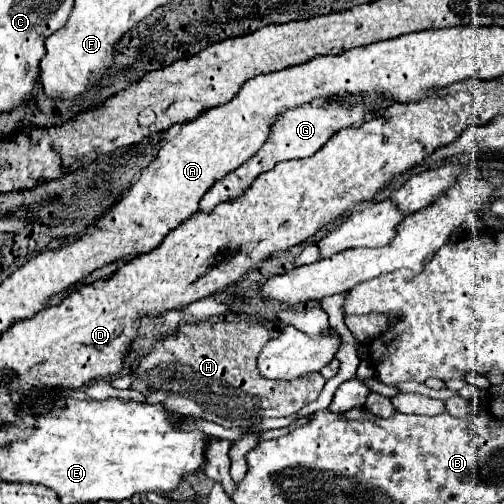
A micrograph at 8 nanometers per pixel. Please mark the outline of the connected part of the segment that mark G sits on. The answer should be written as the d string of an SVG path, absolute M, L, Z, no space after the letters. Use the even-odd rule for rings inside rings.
M372 92L372 94L364 94L364 96L354 94L354 96L342 96L342 98L316 98L308 104L302 104L300 108L290 108L288 112L282 112L282 116L278 116L274 120L268 140L260 146L260 152L256 152L256 156L252 156L252 160L248 160L240 168L236 168L236 172L220 178L200 200L200 210L210 212L216 204L242 196L250 188L250 184L256 180L258 174L272 170L282 160L308 158L308 156L316 154L330 140L330 136L334 136L338 130L362 126L364 122L382 114L392 104L394 104L394 100L386 92ZM368 98L382 98L382 104L370 106Z

